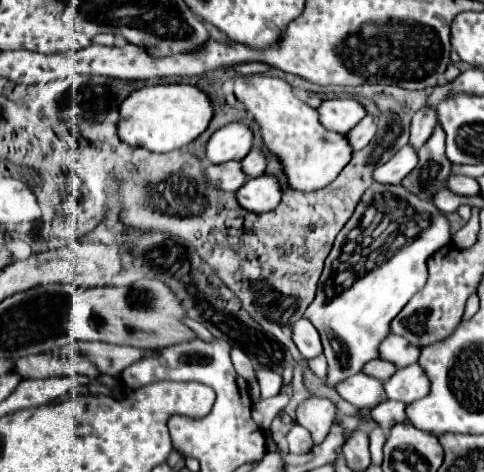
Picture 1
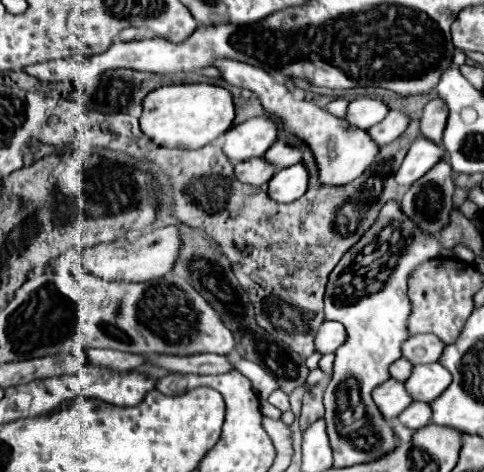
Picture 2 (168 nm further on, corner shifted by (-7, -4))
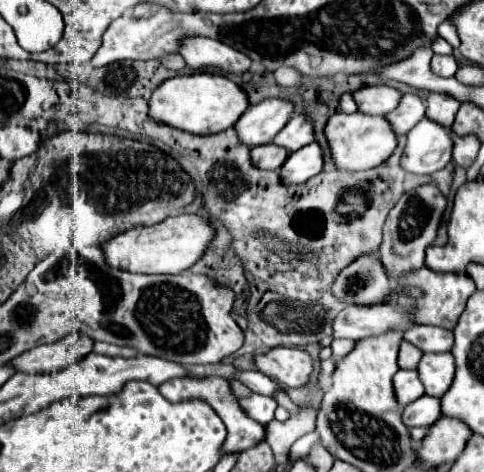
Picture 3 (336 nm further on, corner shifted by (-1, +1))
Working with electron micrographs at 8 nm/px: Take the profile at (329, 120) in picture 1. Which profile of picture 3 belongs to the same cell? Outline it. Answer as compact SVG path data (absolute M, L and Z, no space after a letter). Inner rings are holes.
M387 85L363 87L353 93L353 101L357 103L357 111L369 115L385 115L397 107L401 93Z

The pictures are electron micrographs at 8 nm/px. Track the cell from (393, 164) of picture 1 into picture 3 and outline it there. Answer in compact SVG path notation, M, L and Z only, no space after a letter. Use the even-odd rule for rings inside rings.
M423 119L407 133L407 145L401 155L401 169L415 175L431 175L451 161L451 137L445 127Z

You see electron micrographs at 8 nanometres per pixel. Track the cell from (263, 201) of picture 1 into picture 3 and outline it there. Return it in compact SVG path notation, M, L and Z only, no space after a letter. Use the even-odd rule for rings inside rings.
M309 143L301 147L301 151L289 153L289 157L279 169L279 177L287 185L301 185L309 181L313 175L317 175L321 171L321 165L321 147L317 143Z

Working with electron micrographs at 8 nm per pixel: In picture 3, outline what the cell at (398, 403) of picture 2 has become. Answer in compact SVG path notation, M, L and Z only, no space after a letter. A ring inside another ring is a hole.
M397 371L395 377L393 377L393 387L395 387L395 397L397 397L397 403L401 407L409 405L411 401L419 399L425 389L417 377L417 371Z

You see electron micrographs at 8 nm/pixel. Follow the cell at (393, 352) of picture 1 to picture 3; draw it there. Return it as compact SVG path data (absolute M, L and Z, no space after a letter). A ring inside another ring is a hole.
M411 325L405 331L405 341L417 345L423 353L443 353L453 345L453 331L433 325Z

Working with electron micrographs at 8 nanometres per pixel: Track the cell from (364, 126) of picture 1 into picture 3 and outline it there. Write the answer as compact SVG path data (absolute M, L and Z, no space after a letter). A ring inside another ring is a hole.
M403 95L397 109L385 115L385 119L393 125L393 131L397 135L409 133L411 127L415 127L425 117L425 101L417 95Z

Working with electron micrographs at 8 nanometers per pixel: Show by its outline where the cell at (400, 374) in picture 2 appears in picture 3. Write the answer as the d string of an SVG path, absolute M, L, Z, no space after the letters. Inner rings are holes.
M403 341L401 349L399 349L399 357L397 357L399 369L415 369L419 359L421 359L421 355L423 353L415 345L409 345L407 341Z

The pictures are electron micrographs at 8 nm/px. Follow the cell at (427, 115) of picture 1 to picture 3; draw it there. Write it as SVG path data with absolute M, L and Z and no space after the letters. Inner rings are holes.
M429 93L427 97L427 113L425 117L429 117L431 121L437 121L439 125L445 125L445 129L451 129L453 119L459 111L459 101L443 95L443 93Z

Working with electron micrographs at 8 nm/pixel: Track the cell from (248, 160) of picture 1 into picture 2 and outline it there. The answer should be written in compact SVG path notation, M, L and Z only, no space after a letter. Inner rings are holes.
M277 140L265 154L265 158L277 166L277 170L281 168L287 168L287 166L293 166L301 160L301 150L295 148L295 146L289 146L285 144L283 140Z

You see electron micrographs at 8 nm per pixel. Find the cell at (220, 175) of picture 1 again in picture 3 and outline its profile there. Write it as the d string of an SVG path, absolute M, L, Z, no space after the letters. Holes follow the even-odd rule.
M259 145L251 149L251 161L257 165L257 169L265 169L265 171L275 171L283 165L283 161L287 159L289 151L285 151L283 147L277 145Z

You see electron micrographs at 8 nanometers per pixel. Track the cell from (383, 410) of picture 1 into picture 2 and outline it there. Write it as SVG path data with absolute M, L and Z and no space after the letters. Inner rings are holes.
M413 402L399 414L399 422L411 430L419 430L431 422L431 406L427 402Z

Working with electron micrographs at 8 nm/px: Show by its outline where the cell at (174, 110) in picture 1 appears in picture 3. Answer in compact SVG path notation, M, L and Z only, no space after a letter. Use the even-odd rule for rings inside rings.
M193 73L163 81L149 99L149 117L163 125L185 129L187 133L219 133L233 127L247 107L245 91L227 77L217 73Z

